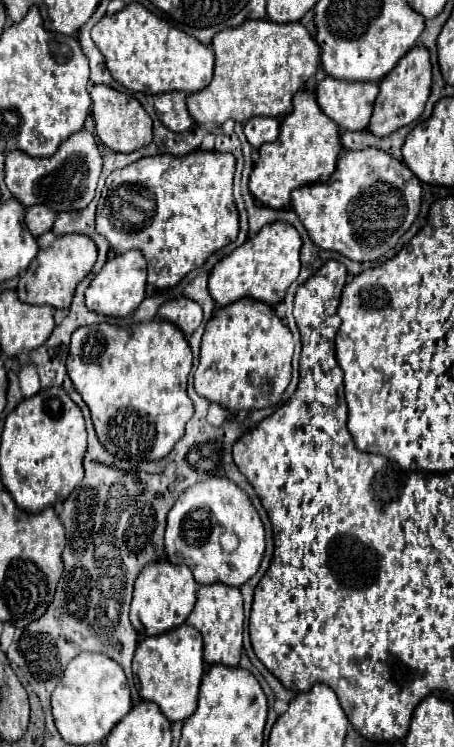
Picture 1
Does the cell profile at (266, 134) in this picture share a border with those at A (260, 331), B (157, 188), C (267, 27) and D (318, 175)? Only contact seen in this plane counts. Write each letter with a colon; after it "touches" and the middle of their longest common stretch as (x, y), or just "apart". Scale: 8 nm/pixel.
A: apart
B: apart
C: touches (260, 116)
D: touches (275, 139)

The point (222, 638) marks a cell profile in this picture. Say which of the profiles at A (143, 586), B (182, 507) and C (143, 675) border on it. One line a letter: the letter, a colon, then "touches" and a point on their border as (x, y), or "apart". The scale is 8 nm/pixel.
A: touches (194, 604)
B: touches (220, 582)
C: touches (202, 639)

